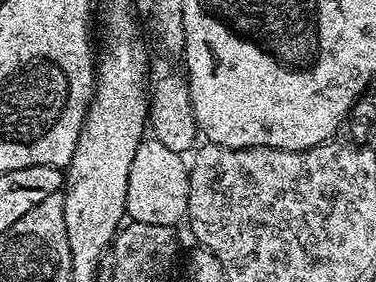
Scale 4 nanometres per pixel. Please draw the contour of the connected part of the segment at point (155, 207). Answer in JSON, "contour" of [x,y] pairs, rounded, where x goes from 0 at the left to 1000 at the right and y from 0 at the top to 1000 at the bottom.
{"contour":[[[388,486],[348,567],[348,624],[338,638],[332,755],[351,784],[468,805],[471,784],[503,755],[503,589],[484,550]]]}

